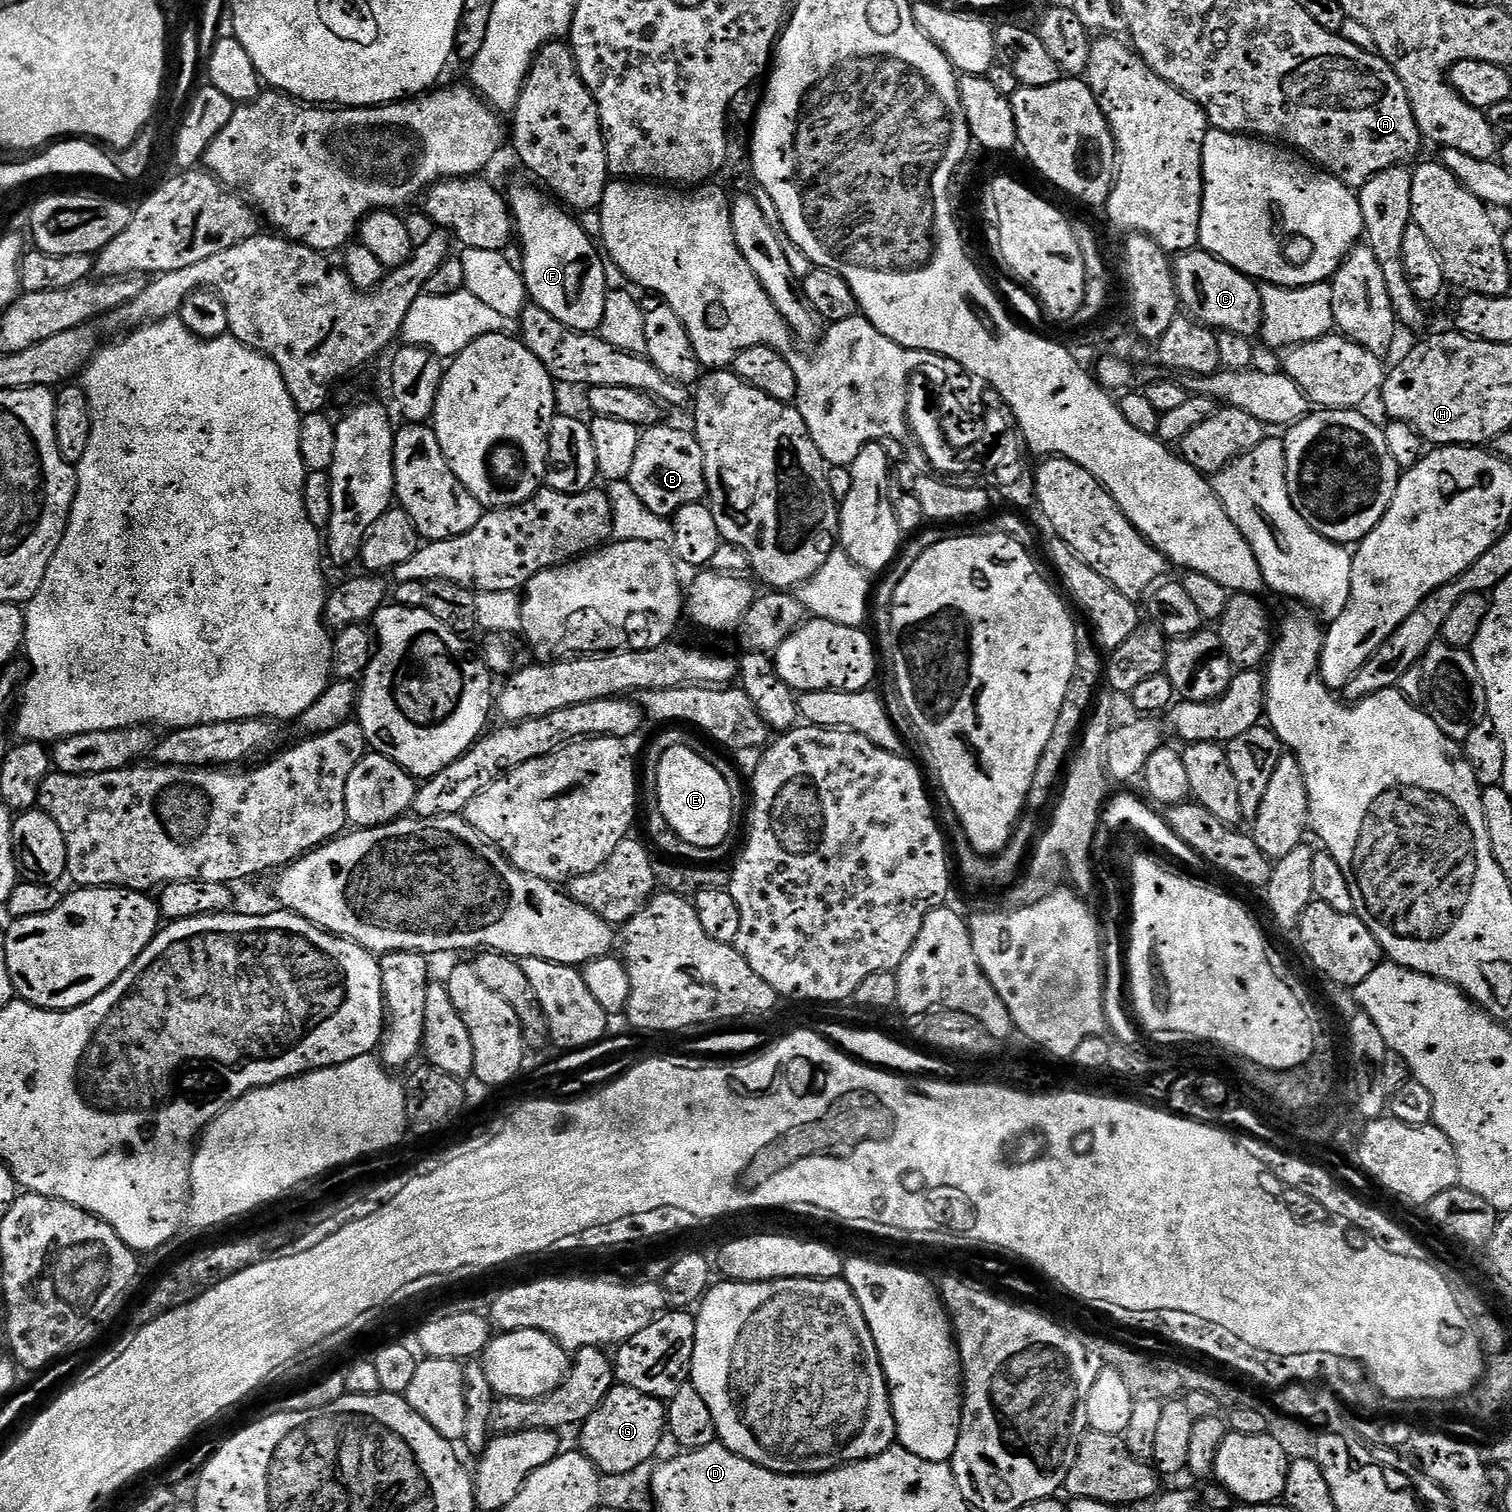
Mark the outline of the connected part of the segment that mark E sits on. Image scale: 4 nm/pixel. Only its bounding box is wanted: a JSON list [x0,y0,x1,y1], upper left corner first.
[654,743,732,847]

